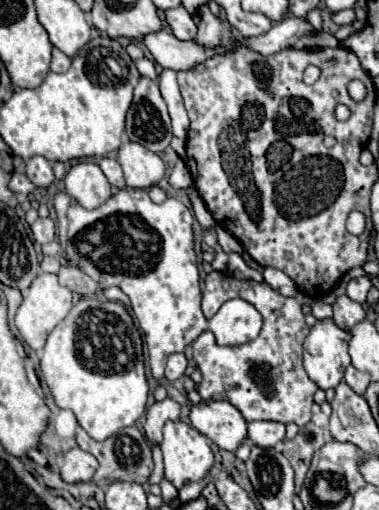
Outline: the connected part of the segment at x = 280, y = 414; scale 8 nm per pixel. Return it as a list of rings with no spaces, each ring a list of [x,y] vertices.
[[[212,271],[210,275],[206,275],[202,291],[204,315],[214,315],[222,303],[234,297],[250,301],[258,309],[264,319],[262,331],[254,341],[238,347],[220,347],[216,345],[214,335],[210,331],[204,331],[192,343],[194,361],[198,365],[198,371],[202,373],[198,393],[204,401],[230,401],[244,415],[246,421],[266,419],[280,423],[296,423],[298,427],[304,427],[310,421],[312,397],[318,387],[308,379],[302,367],[302,343],[310,331],[304,321],[302,305],[312,305],[314,299],[300,291],[294,297],[284,297],[276,293],[268,283],[240,281],[228,273]]]

